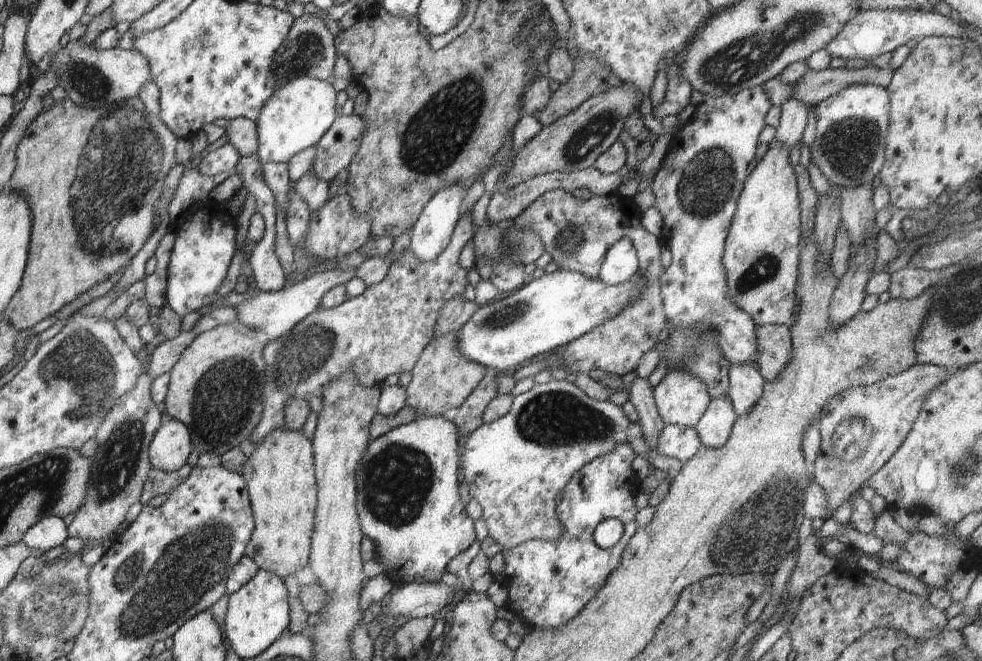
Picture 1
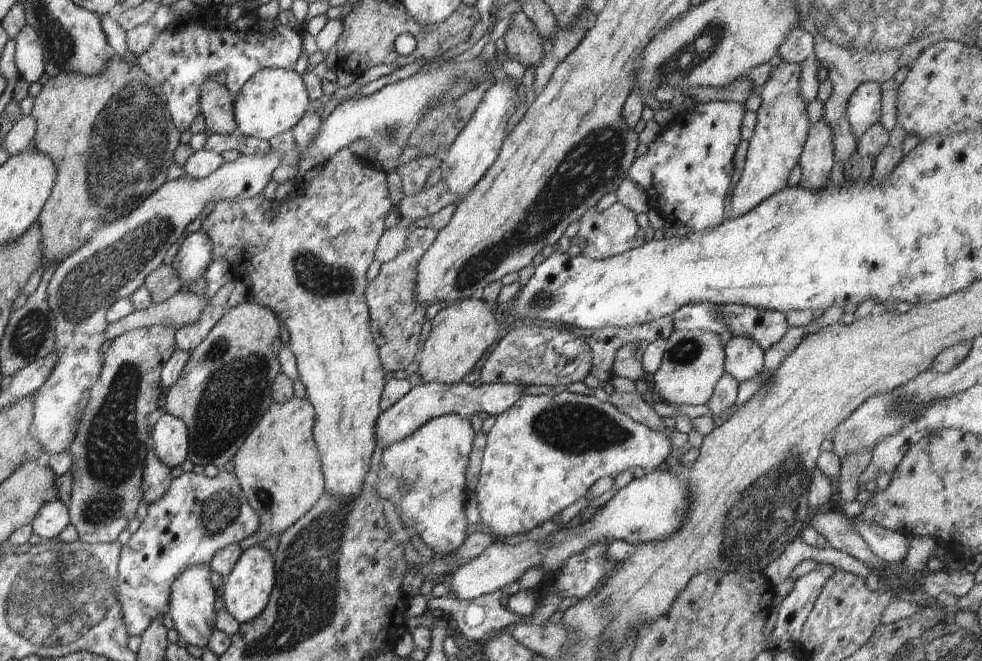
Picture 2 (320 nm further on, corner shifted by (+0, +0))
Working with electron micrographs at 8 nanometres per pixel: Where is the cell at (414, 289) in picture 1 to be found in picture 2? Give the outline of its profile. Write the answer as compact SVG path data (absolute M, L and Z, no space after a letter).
M430 227L415 228L408 235L404 250L394 260L382 263L378 276L366 287L365 297L371 314L369 328L386 372L406 370L418 352L427 308L415 301L415 278L421 256L432 246L436 237L437 232Z

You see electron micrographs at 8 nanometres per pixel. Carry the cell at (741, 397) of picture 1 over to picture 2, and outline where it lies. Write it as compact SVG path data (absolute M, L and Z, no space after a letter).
M746 335L732 337L725 345L725 370L739 383L754 379L764 370L764 351Z

